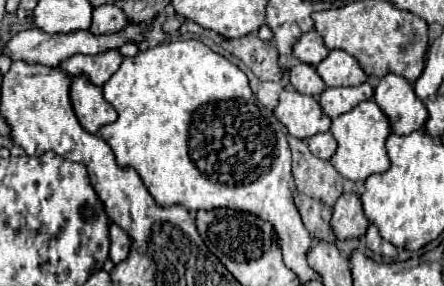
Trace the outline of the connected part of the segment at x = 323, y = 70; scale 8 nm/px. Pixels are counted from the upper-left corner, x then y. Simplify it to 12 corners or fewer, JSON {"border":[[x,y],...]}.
{"border":[[331,51],[317,65],[327,87],[361,85],[369,79],[359,61]]}

